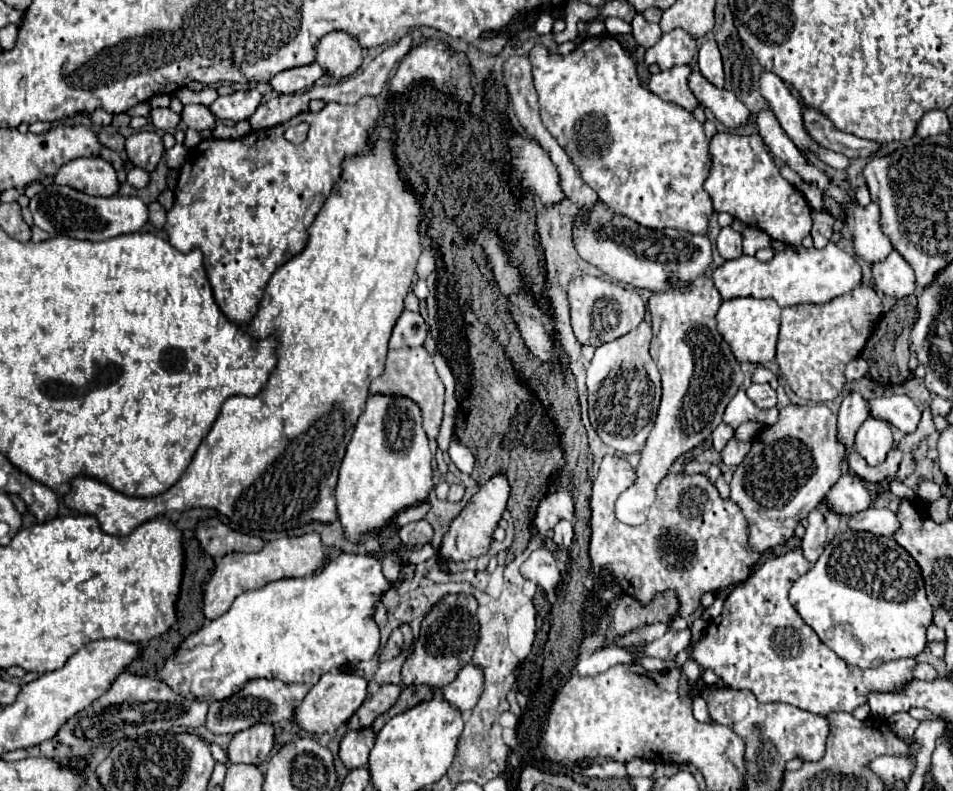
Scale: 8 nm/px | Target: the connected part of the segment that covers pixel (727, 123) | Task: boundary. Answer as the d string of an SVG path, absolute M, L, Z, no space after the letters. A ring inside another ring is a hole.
M693 72L689 78L689 86L693 86L693 92L697 98L701 98L701 106L711 108L715 118L729 130L735 130L739 126L745 126L751 122L751 112L745 104L741 104L733 92L715 88L711 82L705 82L701 78L701 72Z

